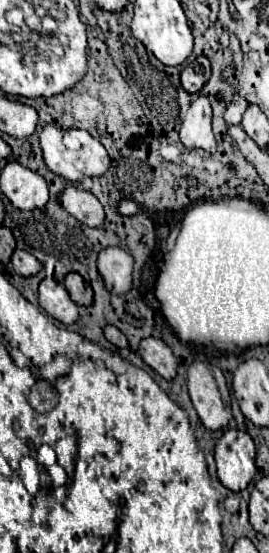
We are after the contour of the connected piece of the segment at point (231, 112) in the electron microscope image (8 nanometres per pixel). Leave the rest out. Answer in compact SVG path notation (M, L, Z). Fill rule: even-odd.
M235 95L235 97L233 97L233 101L229 103L229 107L227 107L225 115L223 115L225 123L227 123L227 125L239 125L239 123L241 123L241 115L245 113L247 105L249 105L249 103L247 103L243 97Z

